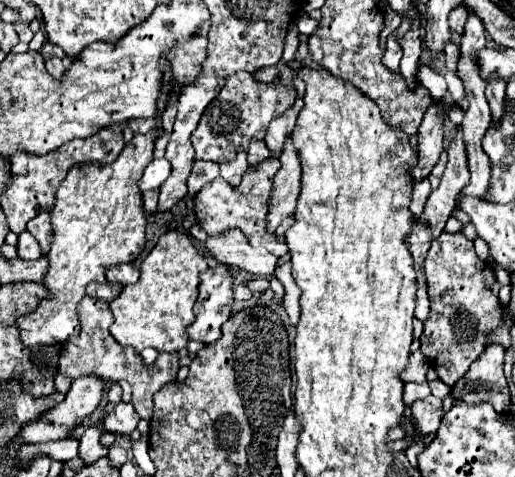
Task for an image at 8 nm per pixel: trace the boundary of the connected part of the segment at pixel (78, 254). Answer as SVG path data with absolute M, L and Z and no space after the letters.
M156 130L152 134L136 134L112 164L74 166L56 190L56 202L50 212L54 236L46 254L48 270L42 282L48 294L32 314L20 316L16 324L22 344L30 350L32 364L38 370L48 368L42 362L44 346L60 348L70 336L80 332L76 306L86 296L86 286L90 282L106 282L104 272L108 266L134 262L144 250L146 212L142 208L138 180L152 160L154 134Z

